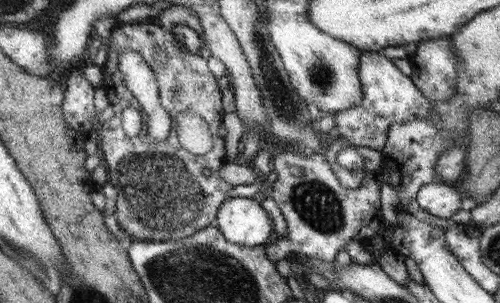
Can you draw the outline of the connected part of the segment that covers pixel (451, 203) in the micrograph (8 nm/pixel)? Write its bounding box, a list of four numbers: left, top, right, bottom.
[416,183,461,218]

